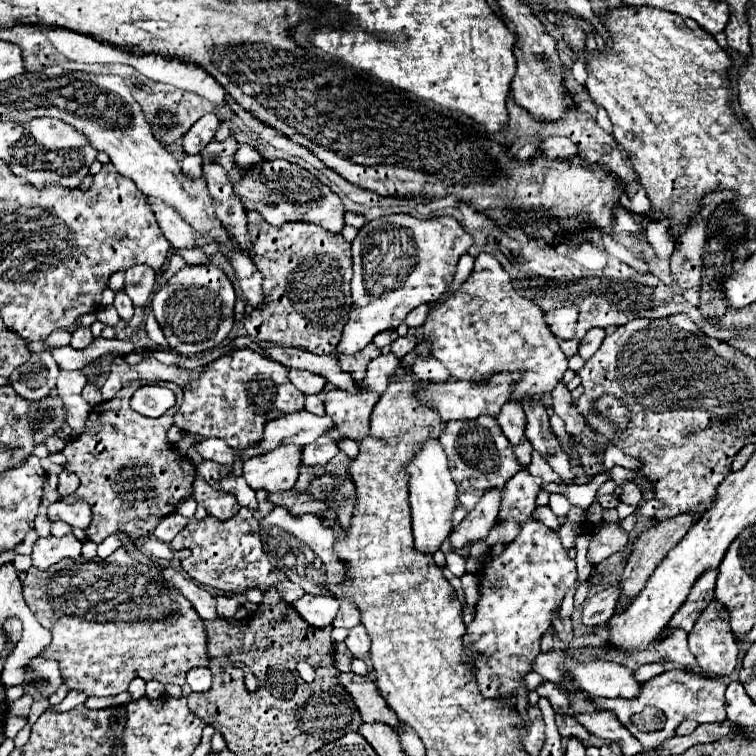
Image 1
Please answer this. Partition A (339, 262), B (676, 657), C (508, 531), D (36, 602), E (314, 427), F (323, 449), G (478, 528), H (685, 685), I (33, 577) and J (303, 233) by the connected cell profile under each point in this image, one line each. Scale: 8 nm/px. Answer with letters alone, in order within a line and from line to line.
A J
B
C
D I
E
F
G
H

